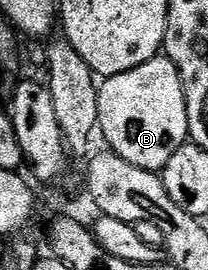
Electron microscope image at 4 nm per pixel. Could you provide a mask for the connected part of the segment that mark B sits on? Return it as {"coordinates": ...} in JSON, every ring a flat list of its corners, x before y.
{"coordinates":[[159,55,132,71,105,78,98,85,98,129,110,144,109,152,128,159,132,167,161,171,190,136,186,96,174,64]]}

